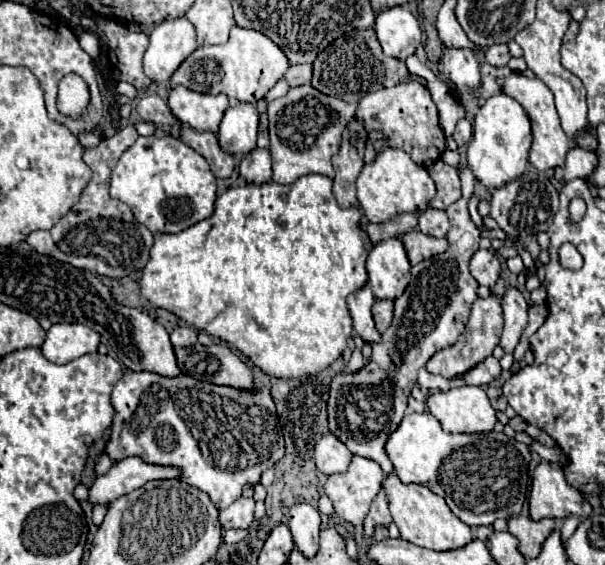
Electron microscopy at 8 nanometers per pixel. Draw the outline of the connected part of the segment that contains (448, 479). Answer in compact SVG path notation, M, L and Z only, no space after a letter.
M411 412L389 436L385 448L401 482L429 486L429 490L445 498L453 514L467 526L491 526L497 518L517 516L525 504L531 450L503 432L449 434L429 412Z

